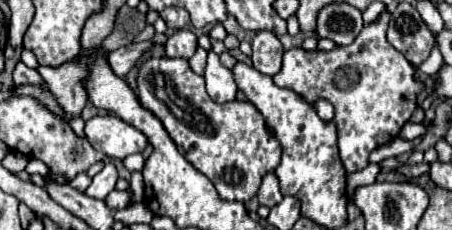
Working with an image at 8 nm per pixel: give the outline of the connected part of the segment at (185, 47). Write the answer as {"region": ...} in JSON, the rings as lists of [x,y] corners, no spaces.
{"region":[[[180,29],[180,31],[172,33],[164,43],[164,51],[168,57],[182,57],[182,59],[190,59],[194,55],[196,47],[198,47],[196,35],[188,29]]]}

